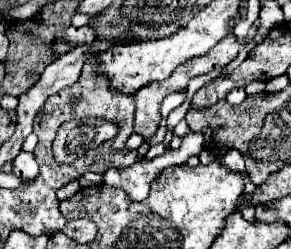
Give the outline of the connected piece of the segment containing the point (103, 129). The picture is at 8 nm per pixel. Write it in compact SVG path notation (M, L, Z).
M90 118L90 120L84 120L84 122L86 122L86 124L92 124L92 126L98 130L98 136L96 136L96 140L94 140L90 146L96 146L96 144L100 144L100 142L110 140L110 138L114 138L114 136L116 136L118 126L116 126L114 122L98 120L98 118Z

